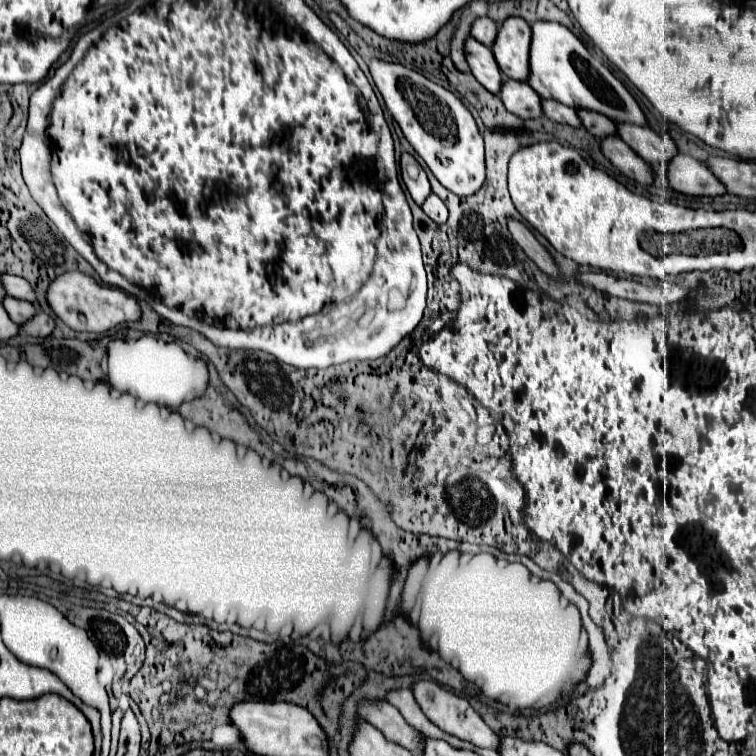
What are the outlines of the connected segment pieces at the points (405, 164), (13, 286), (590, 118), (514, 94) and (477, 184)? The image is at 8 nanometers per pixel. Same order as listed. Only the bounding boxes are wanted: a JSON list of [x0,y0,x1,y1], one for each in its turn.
[[401,154,431,204],[1,274,39,306],[581,112,617,138],[499,80,543,118],[369,60,485,196]]

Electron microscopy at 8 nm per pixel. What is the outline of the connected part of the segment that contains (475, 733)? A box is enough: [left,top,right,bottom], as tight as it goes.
[413,680,501,750]

